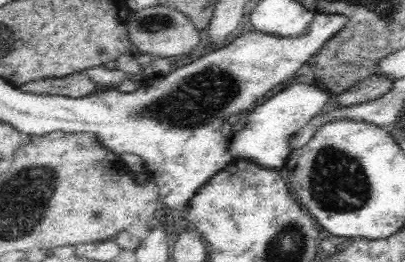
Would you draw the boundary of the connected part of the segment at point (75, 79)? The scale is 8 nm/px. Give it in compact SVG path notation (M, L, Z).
M84 71L69 74L62 78L29 82L21 86L22 92L37 95L64 95L72 98L85 97L96 92L97 83Z

